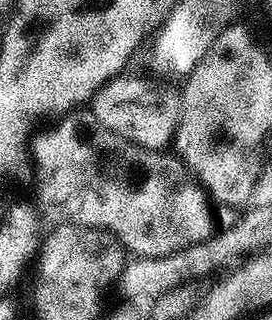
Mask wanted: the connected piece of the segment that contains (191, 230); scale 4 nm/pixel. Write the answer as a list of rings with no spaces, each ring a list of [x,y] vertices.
[[[66,113],[54,122],[57,124],[46,135],[32,136],[31,163],[35,175],[37,171],[36,206],[43,215],[45,210],[46,217],[53,219],[54,224],[70,223],[110,231],[126,252],[137,257],[161,258],[210,236],[210,204],[202,188],[190,179],[184,166],[172,154],[149,151],[111,133],[111,129],[99,125],[92,117],[86,117],[81,123],[79,116]]]

